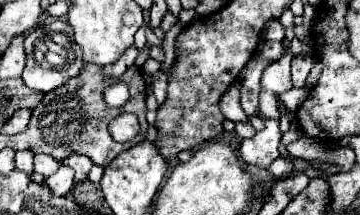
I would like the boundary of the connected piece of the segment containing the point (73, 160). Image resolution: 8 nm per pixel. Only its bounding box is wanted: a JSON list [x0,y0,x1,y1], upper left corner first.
[62,153,94,181]

